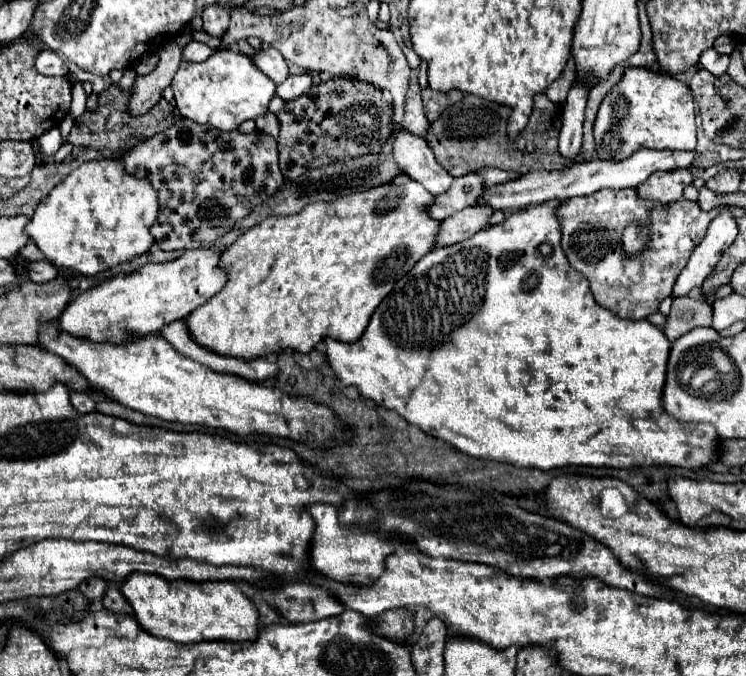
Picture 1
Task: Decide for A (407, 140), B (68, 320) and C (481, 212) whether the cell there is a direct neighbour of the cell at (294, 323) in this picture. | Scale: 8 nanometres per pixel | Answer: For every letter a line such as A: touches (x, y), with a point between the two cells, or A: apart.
A: touches (419, 182)
B: touches (216, 292)
C: touches (439, 233)

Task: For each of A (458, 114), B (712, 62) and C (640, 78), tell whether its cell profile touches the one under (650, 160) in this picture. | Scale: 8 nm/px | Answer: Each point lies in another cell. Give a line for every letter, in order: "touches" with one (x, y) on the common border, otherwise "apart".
A: touches (549, 170)
B: apart
C: touches (642, 148)

